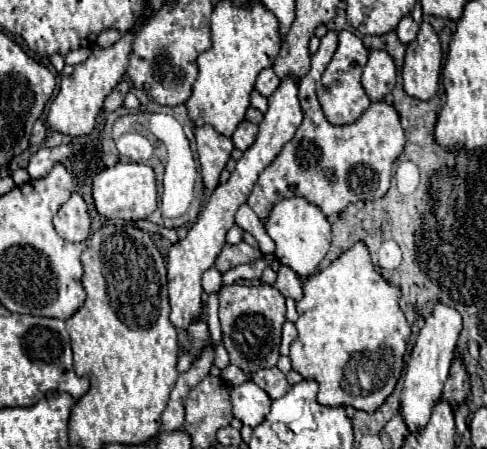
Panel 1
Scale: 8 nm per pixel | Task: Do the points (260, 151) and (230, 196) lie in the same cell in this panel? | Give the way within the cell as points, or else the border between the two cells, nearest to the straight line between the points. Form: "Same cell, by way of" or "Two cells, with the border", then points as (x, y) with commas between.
Same cell, by way of (250, 174)

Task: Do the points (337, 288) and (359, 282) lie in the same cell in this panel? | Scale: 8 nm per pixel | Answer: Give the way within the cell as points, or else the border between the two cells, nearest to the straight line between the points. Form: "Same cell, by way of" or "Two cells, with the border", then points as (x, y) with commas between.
Same cell, by way of (348, 290)

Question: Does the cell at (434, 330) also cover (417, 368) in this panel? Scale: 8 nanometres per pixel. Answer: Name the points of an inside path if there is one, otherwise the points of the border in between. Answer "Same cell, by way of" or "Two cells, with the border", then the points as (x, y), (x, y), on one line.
Same cell, by way of (423, 344), (420, 367)

